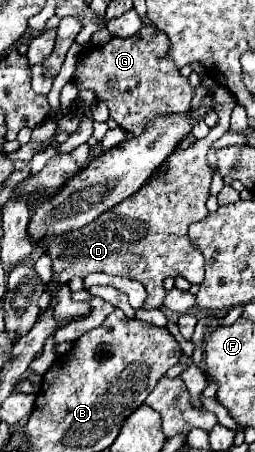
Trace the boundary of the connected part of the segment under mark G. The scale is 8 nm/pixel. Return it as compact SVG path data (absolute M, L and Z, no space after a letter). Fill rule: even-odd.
M144 26L130 38L114 38L104 46L84 48L78 56L72 82L78 90L92 90L94 96L100 92L98 100L108 106L110 118L114 118L122 130L138 136L154 116L168 112L182 114L192 108L194 88L188 78L180 76L174 68L166 52L168 46L170 40L166 40L164 32L154 26Z

